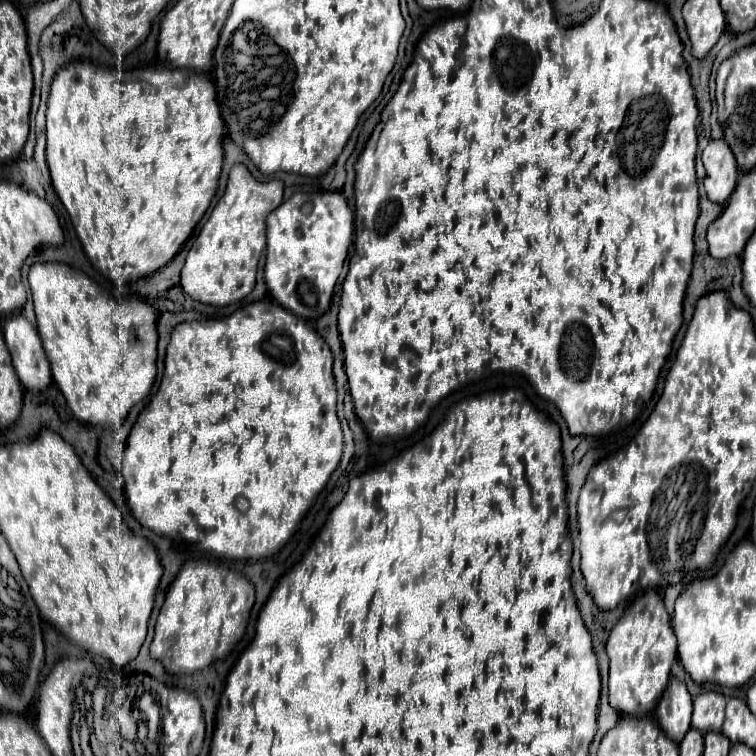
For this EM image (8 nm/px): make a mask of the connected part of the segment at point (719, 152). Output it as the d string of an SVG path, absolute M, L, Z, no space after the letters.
M723 138L711 140L703 150L701 160L707 170L707 176L703 180L707 198L717 204L727 202L727 198L731 196L731 190L735 188L735 178L739 176L733 150L727 146Z

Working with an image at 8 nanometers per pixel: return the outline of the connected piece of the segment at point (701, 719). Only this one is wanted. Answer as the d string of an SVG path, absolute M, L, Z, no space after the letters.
M703 692L693 700L693 726L697 730L721 730L725 700L717 692Z

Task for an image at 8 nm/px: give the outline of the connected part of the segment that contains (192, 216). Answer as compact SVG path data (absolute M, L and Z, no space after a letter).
M73 61L57 72L47 102L47 164L51 170L51 180L57 196L61 198L63 206L71 216L71 222L77 230L85 254L89 256L94 268L111 281L115 288L135 282L141 276L149 276L161 266L165 266L179 252L181 244L189 238L191 230L203 218L211 204L211 198L215 196L223 166L223 136L225 122L215 100L215 84L205 74L171 66L147 66L124 72L90 61Z

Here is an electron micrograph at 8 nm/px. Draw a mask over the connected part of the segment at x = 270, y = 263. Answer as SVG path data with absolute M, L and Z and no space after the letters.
M341 192L293 194L267 216L265 284L269 294L293 314L317 320L331 304L333 288L353 242L353 212Z

